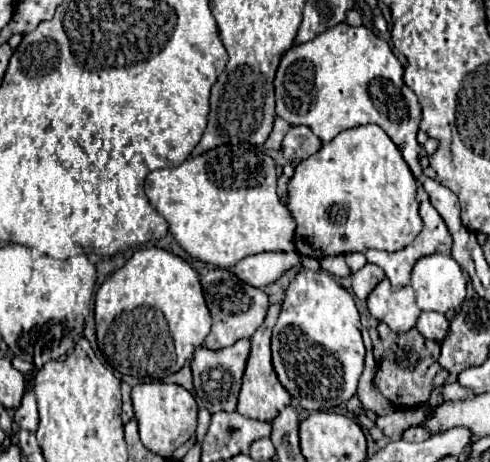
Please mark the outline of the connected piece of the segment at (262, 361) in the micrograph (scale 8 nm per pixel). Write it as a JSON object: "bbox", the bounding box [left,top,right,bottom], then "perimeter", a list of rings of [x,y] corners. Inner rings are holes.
{"bbox":[237,304,291,422],"perimeter":[[[279,304],[269,306],[263,324],[249,338],[251,352],[247,358],[247,368],[243,374],[243,386],[241,386],[239,404],[237,404],[239,414],[243,414],[247,418],[255,418],[255,420],[265,420],[265,422],[271,422],[279,414],[279,410],[291,402],[291,394],[283,388],[283,384],[279,382],[279,378],[273,370],[273,364],[271,364],[271,328],[273,328],[277,316],[279,316]]]}

